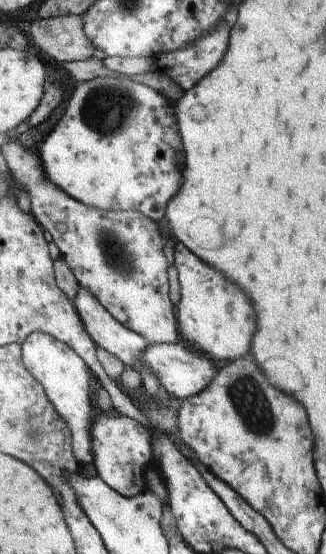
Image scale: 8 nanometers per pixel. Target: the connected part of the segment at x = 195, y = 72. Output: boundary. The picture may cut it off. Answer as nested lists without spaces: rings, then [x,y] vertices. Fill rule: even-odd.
[[[221,20],[212,30],[174,52],[153,56],[154,66],[183,91],[191,89],[221,61],[228,44],[230,27]]]

